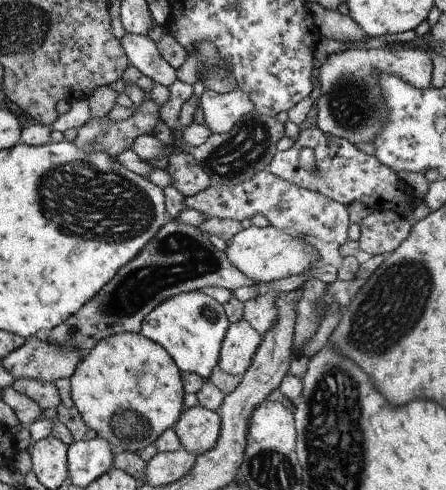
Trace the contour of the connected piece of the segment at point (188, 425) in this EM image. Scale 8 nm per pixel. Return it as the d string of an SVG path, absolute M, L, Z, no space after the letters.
M197 406L184 408L172 427L181 448L197 457L214 448L220 423L218 412Z

